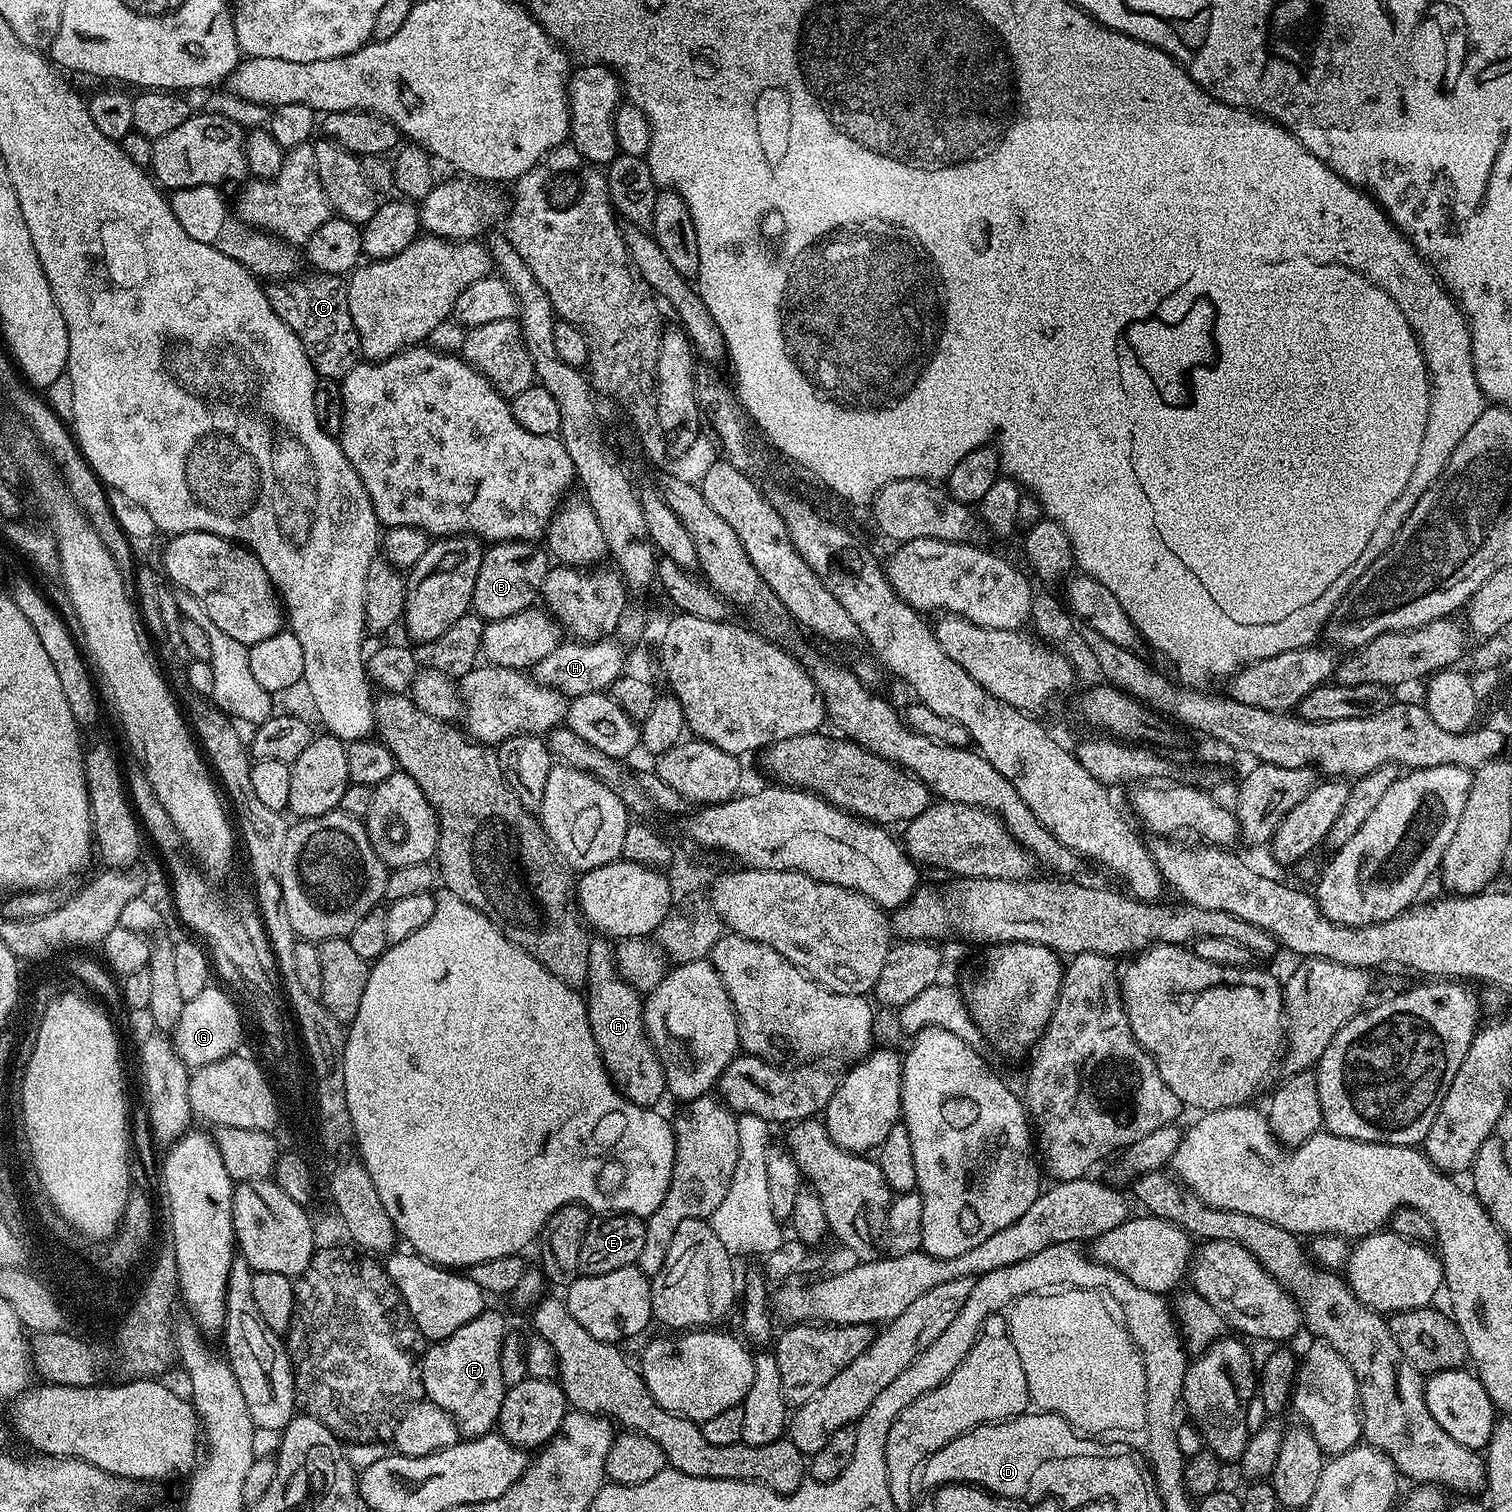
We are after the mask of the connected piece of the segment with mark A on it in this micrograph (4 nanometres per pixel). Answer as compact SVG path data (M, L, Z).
M603 934L590 939L586 1003L590 1034L598 1046L604 1068L612 1085L630 1102L643 1108L655 1109L660 1099L665 1099L668 1087L656 1049L644 1033L644 1005L641 993L635 992L620 976L616 968L616 949L613 941Z

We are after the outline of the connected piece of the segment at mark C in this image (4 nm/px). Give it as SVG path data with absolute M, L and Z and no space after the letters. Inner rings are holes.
M311 274L299 278L277 279L267 285L268 301L273 310L294 330L294 334L302 342L310 362L316 367L317 377L324 380L339 381L354 365L361 363L360 339L358 330L354 330L354 322L350 318L350 306L348 305L348 286L339 276L326 276L323 274Z

